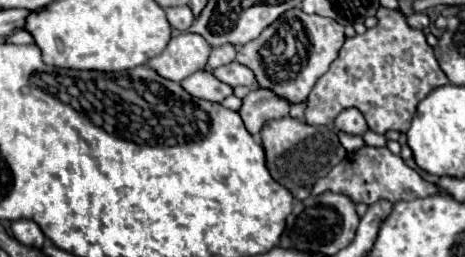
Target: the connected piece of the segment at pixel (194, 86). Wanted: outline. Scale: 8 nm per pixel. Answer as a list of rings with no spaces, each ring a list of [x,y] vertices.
[[[199,70],[191,76],[187,76],[181,82],[185,92],[191,92],[191,96],[201,98],[201,100],[211,100],[211,102],[221,102],[223,98],[227,98],[231,94],[231,86],[223,84],[221,80],[217,80],[209,70]]]

